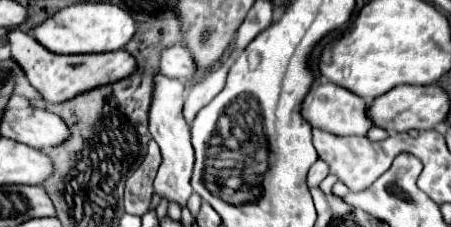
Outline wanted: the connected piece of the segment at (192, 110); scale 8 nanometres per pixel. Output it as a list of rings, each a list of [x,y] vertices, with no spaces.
[[[221,65],[219,69],[211,71],[211,75],[207,75],[207,79],[195,83],[189,89],[185,105],[183,105],[183,117],[187,119],[187,123],[191,123],[197,117],[197,113],[223,89],[225,77],[227,77],[227,65]]]

